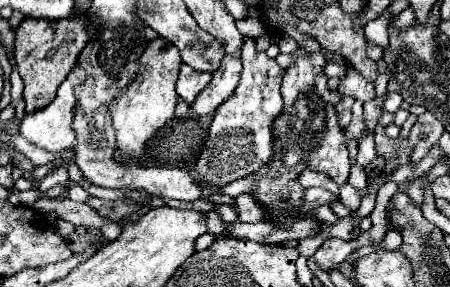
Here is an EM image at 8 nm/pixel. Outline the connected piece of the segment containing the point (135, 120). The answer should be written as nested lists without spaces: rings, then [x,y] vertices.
[[[154,38],[148,42],[144,54],[140,56],[138,78],[128,86],[126,92],[118,94],[110,104],[108,112],[114,120],[114,130],[118,138],[118,148],[128,156],[138,156],[144,150],[144,144],[156,136],[156,132],[174,116],[176,106],[176,78],[180,66],[180,54],[166,38]]]

